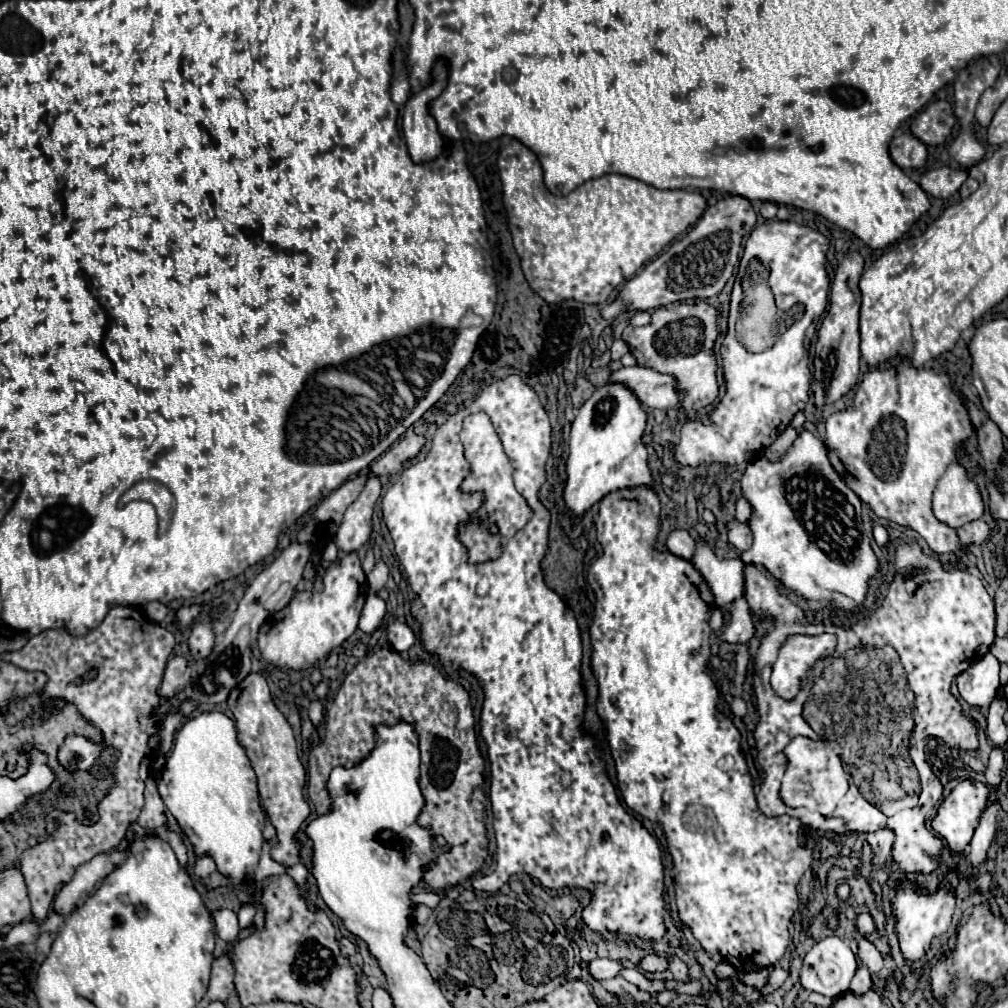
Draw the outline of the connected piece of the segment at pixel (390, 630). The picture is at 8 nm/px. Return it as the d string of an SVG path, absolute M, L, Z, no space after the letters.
M394 621L392 625L386 627L386 633L388 633L388 641L390 645L396 649L396 651L408 651L416 641L416 633L412 631L412 627L408 623L402 623L402 621Z

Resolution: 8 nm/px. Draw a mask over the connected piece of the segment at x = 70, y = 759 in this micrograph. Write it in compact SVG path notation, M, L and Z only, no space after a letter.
M70 735L64 741L64 747L58 751L58 759L68 769L88 769L92 761L100 755L102 747L86 741L84 737Z

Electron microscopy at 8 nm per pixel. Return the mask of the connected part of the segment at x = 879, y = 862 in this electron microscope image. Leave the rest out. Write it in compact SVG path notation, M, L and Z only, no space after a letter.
M880 829L876 833L868 833L866 841L868 841L870 849L872 849L872 867L882 869L886 857L890 857L894 833L890 829Z

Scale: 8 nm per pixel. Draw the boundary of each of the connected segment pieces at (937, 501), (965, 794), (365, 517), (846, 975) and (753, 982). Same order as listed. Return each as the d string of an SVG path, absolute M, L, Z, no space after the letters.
M960 461L950 463L934 491L934 515L958 529L980 519L982 511L982 495L978 485L970 479L968 469Z
M962 781L942 801L938 815L932 821L932 829L942 839L946 839L948 847L954 849L954 853L964 851L964 847L970 843L988 793L990 787L984 783Z
M370 475L360 497L346 509L344 519L334 537L334 543L344 553L358 551L368 541L372 529L372 511L376 499L380 497L380 491L382 491L380 479L376 475Z
M832 935L818 941L806 953L798 981L804 989L808 989L808 983L850 983L856 967L858 963L852 949Z
M766 967L762 969L754 969L754 971L736 971L736 977L744 983L744 985L750 985L750 987L756 987L756 989L762 989L766 983L768 983L768 977L770 973L766 971Z

